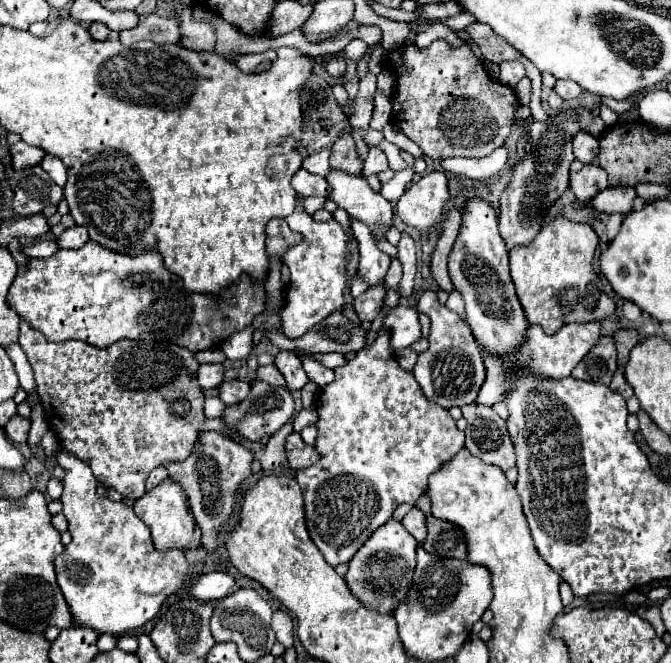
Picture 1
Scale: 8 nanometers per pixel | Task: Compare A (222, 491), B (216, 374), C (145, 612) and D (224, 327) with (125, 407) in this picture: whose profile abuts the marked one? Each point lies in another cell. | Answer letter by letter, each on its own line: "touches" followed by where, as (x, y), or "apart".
A: touches (187, 456)
B: touches (197, 378)
C: touches (79, 459)
D: touches (108, 345)

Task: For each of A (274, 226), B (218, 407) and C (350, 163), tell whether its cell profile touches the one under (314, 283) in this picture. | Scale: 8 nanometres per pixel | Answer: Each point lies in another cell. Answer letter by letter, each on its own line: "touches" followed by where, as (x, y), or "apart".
A: touches (293, 231)
B: apart
C: apart

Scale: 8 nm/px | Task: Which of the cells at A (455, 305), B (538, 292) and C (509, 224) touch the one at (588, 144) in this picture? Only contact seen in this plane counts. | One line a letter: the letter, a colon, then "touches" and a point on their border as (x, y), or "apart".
A: apart
B: apart
C: touches (571, 143)

